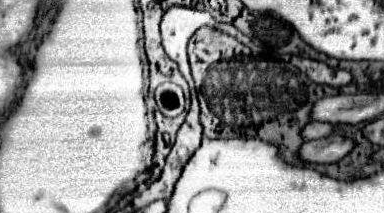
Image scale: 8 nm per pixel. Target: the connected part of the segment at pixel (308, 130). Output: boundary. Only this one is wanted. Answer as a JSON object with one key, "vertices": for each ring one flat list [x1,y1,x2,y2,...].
{"vertices":[[309,123,305,125,305,129,301,129,301,137,303,141,311,141,311,139,321,139,321,137,329,137,333,133,333,127,329,123]]}

